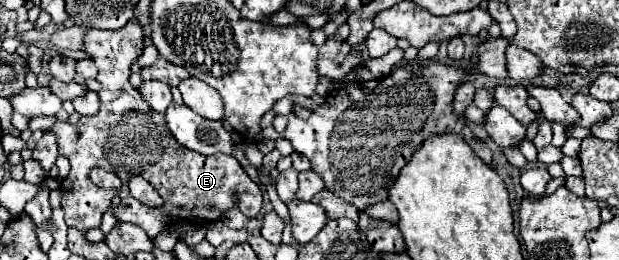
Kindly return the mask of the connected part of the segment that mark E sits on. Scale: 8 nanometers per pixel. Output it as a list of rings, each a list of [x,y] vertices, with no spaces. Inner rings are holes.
[[[133,17],[129,25],[115,31],[89,29],[83,37],[83,51],[97,63],[99,89],[99,113],[95,117],[81,117],[77,125],[57,121],[51,131],[57,135],[59,153],[71,161],[69,175],[61,181],[61,209],[65,211],[65,223],[79,231],[89,231],[101,225],[103,213],[111,207],[111,197],[119,195],[121,205],[113,209],[117,221],[129,221],[155,239],[171,223],[189,221],[195,227],[221,221],[229,209],[237,206],[241,213],[253,218],[259,213],[263,203],[263,193],[255,181],[243,171],[233,155],[213,155],[205,157],[193,153],[177,143],[165,125],[165,115],[153,111],[139,91],[129,83],[131,65],[143,53],[145,33],[139,21]],[[93,167],[103,167],[113,171],[121,181],[121,189],[101,189],[91,183],[89,171]],[[141,175],[149,181],[155,191],[163,197],[165,205],[161,209],[151,209],[129,193],[129,179]],[[231,193],[239,193],[239,201],[231,199]]]

